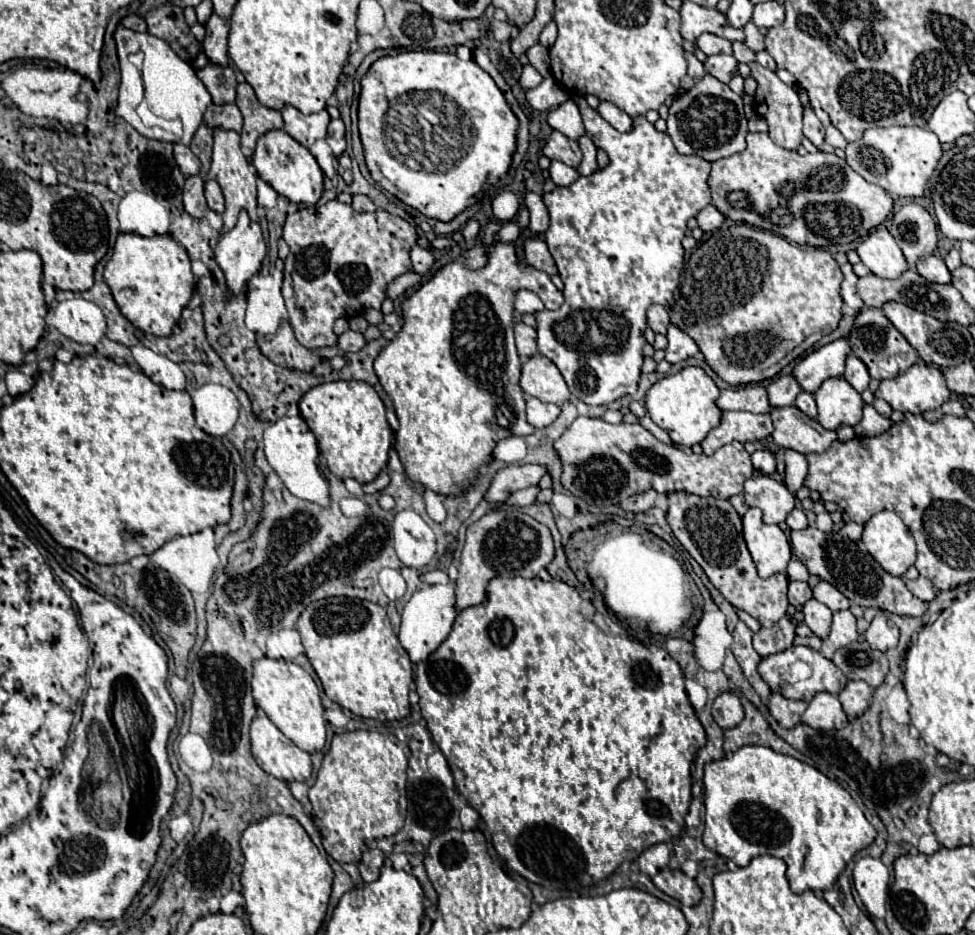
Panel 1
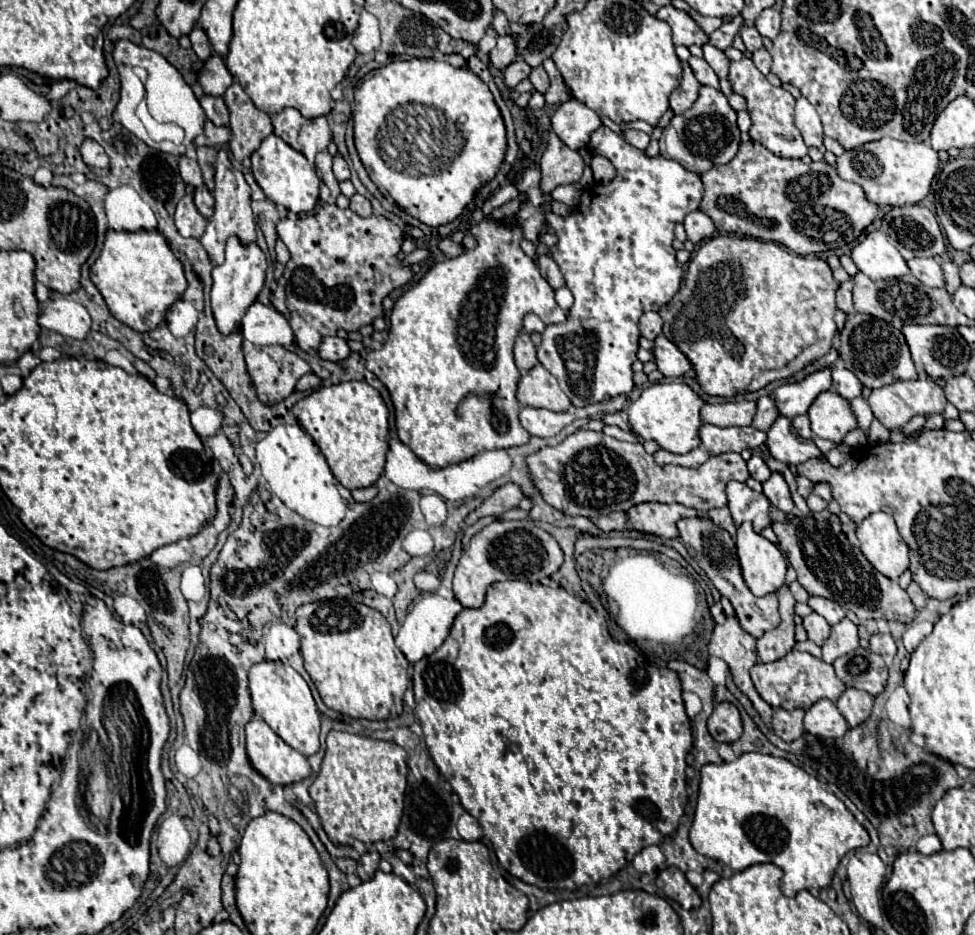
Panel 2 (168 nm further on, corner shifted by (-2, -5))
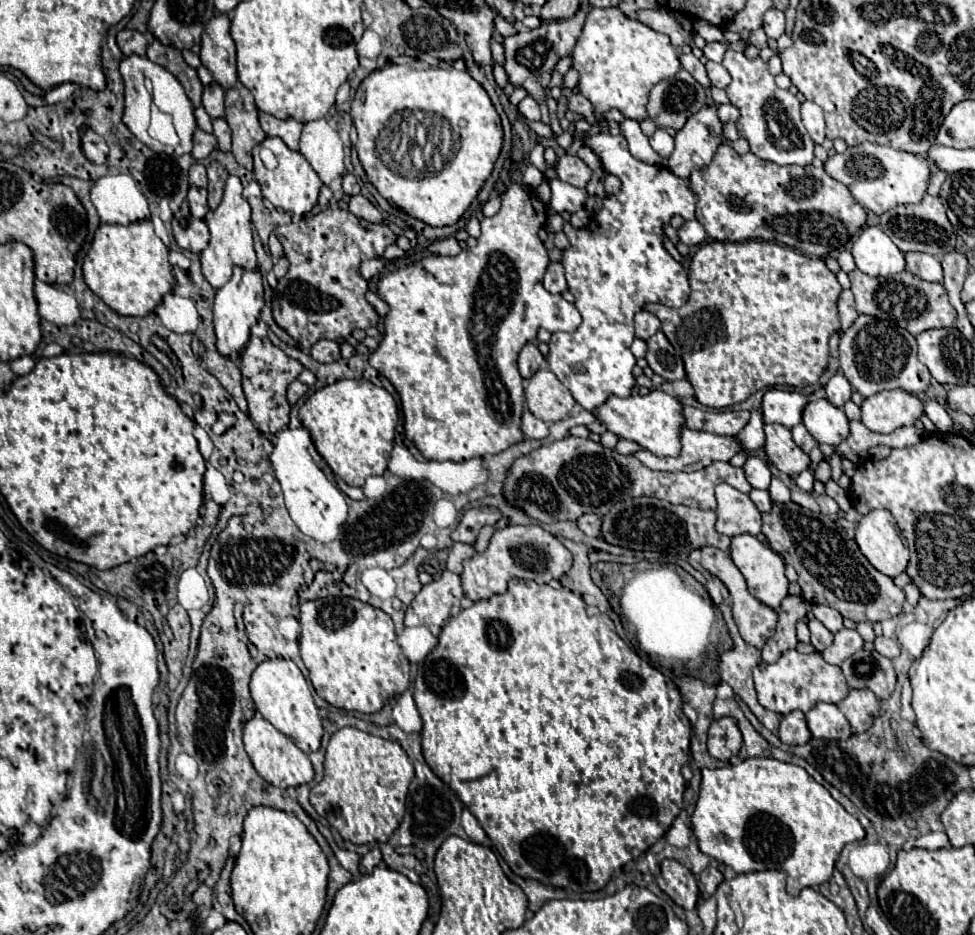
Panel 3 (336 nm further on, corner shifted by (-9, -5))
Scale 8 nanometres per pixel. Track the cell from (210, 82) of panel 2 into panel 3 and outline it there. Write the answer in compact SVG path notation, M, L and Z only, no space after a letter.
M212 81L212 85L204 89L202 107L206 109L210 119L222 119L224 117L224 89L216 81Z

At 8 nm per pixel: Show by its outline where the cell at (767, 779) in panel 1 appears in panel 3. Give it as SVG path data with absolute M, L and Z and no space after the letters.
M772 757L744 759L738 765L728 765L722 769L702 769L700 793L692 813L692 831L702 853L732 867L736 873L766 869L786 871L786 891L790 895L798 895L804 887L814 887L828 881L842 847L866 837L858 819L852 817L802 767L782 763Z

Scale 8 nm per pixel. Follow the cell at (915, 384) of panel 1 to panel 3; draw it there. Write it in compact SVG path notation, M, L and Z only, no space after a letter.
M902 389L880 391L862 403L862 423L874 433L892 433L900 427L914 425L922 415L924 403L918 395L904 393Z

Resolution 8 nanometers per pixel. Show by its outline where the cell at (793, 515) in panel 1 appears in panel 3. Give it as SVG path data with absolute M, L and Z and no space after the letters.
M752 489L748 493L748 497L752 499L752 503L756 503L756 507L762 511L762 513L768 513L772 509L772 501L770 501L770 495L768 491L760 491L760 489Z

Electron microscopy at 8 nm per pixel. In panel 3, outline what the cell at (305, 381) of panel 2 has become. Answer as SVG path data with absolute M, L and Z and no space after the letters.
M300 381L290 383L290 385L288 385L288 395L286 395L288 403L290 403L290 405L294 405L294 403L296 403L304 393L306 393L306 389L308 389L308 387L306 387L304 383L300 383Z

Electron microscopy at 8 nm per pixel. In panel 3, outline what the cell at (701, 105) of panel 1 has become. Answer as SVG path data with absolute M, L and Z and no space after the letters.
M716 105L702 107L674 135L676 149L668 159L668 169L676 177L686 179L690 177L692 169L700 165L708 165L720 143L726 143L716 109L718 109Z

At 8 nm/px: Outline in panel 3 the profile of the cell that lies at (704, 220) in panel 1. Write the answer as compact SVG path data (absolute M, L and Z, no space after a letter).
M694 219L694 221L686 221L678 229L678 239L680 239L680 243L694 247L694 245L700 245L706 241L706 233L704 233L704 227Z

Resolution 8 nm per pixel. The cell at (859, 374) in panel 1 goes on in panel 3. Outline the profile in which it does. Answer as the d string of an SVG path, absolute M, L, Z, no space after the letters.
M836 373L836 375L824 385L824 391L826 391L826 399L828 399L834 407L844 407L844 403L850 399L852 387L850 387L850 383L846 381L846 377L844 377L842 373Z

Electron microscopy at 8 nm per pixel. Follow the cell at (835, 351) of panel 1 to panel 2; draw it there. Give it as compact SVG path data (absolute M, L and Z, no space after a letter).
M823 367L797 383L783 383L773 391L773 397L777 401L781 415L795 417L799 413L807 413L815 397L823 391L829 391L831 387L833 387L831 367Z

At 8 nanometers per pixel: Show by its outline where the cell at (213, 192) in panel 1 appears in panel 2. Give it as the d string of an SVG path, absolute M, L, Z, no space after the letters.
M205 185L195 189L195 205L203 217L209 219L213 215L213 195Z

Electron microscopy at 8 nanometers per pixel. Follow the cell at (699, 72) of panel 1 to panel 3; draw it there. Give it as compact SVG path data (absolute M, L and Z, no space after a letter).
M680 69L672 79L664 79L656 87L652 87L650 99L648 99L648 119L640 121L642 133L646 137L652 137L654 131L660 127L670 127L674 131L680 131L684 127L686 119L696 115L696 111L700 111L706 103L708 103L708 99L706 99L704 87L688 71Z

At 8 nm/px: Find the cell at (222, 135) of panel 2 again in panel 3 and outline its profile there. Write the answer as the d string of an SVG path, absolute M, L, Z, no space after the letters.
M196 129L196 131L194 131L194 149L192 149L190 155L192 155L196 161L202 161L202 159L206 159L214 149L216 149L216 137L214 137L214 135L208 135L208 133L200 131L200 129Z

